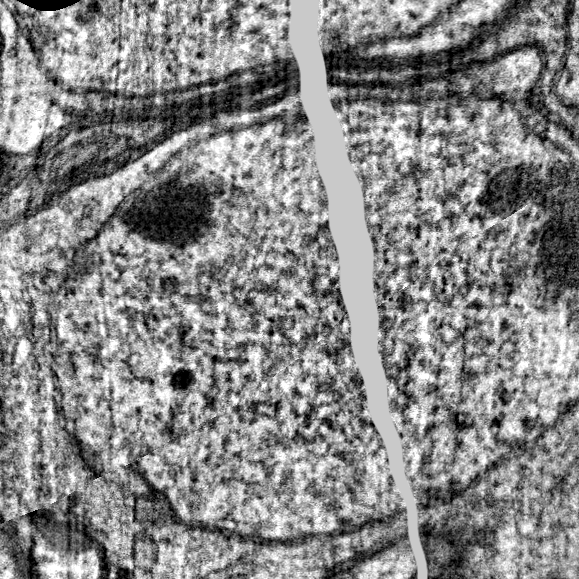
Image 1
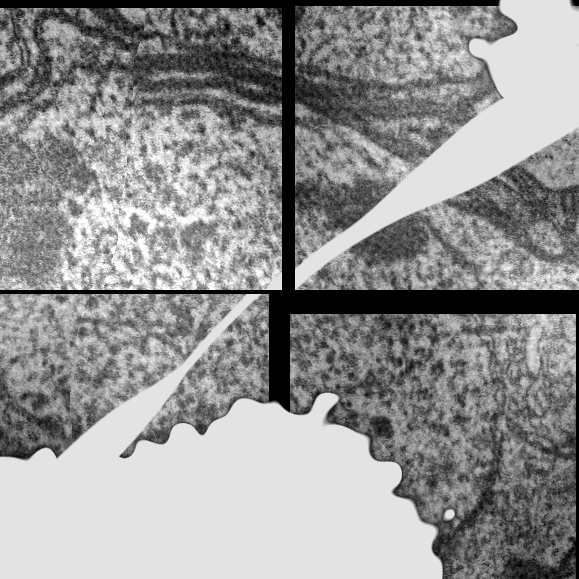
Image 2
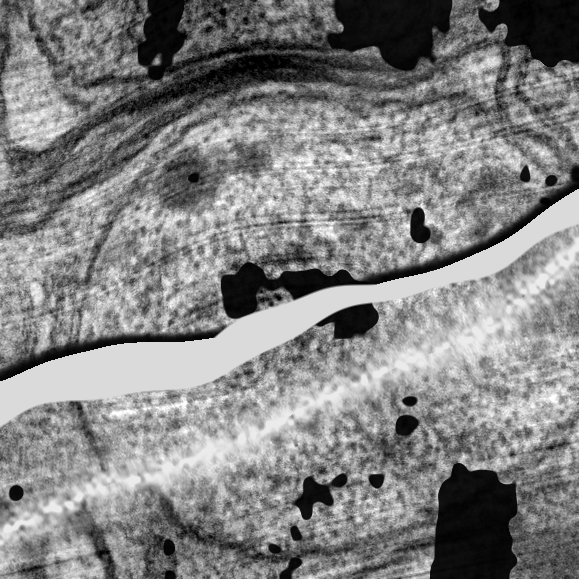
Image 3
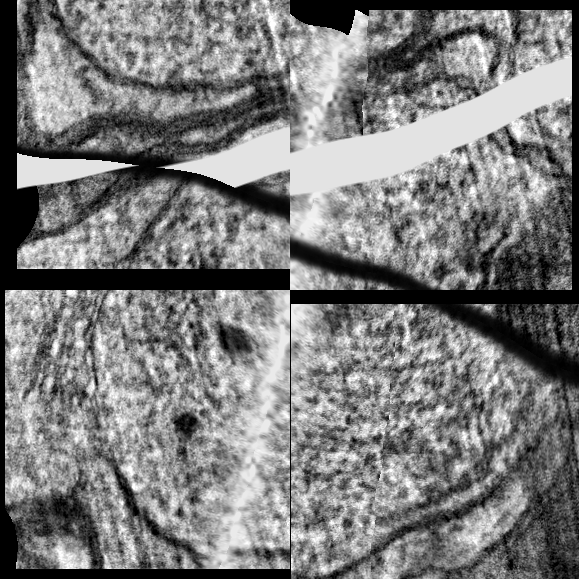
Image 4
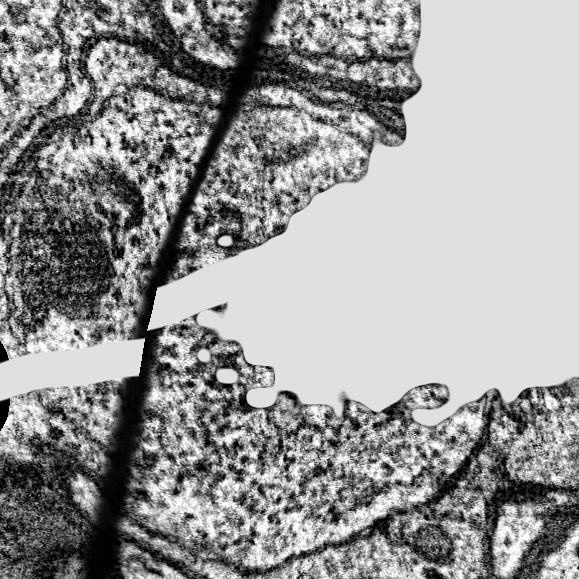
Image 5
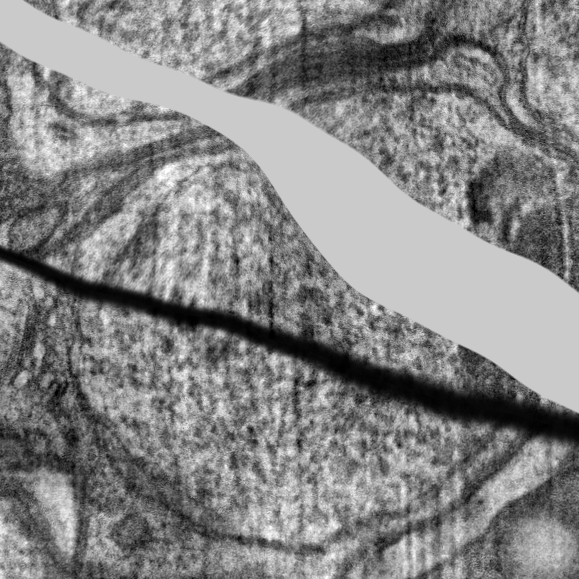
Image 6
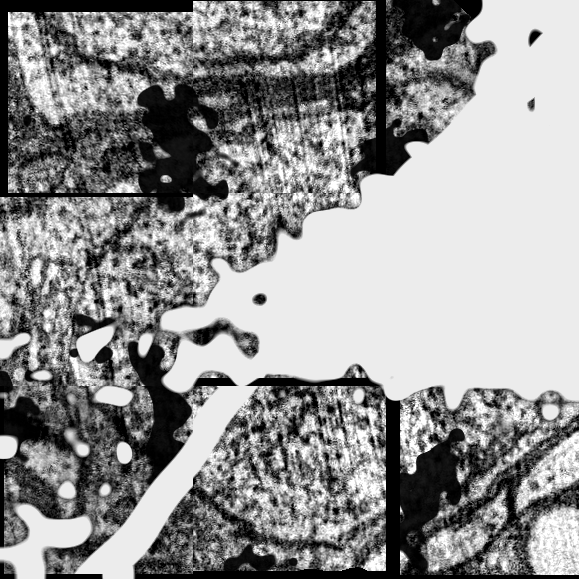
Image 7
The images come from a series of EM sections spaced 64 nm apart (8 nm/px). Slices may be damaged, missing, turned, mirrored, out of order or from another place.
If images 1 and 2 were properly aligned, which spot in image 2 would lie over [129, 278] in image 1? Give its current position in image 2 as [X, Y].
[417, 319]

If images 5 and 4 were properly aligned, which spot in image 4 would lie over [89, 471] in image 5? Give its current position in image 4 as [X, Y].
[549, 413]

